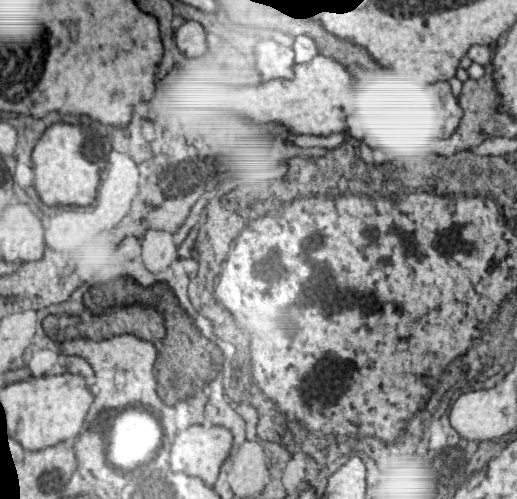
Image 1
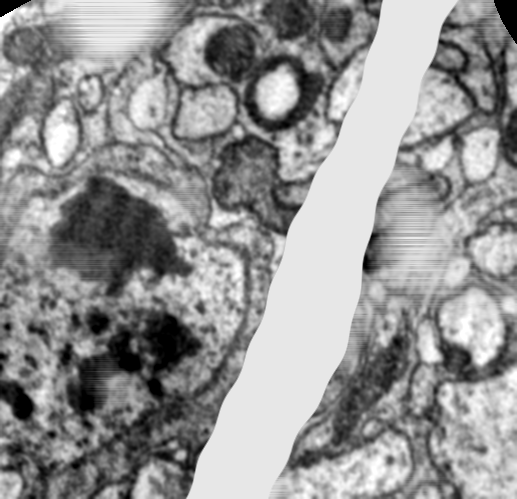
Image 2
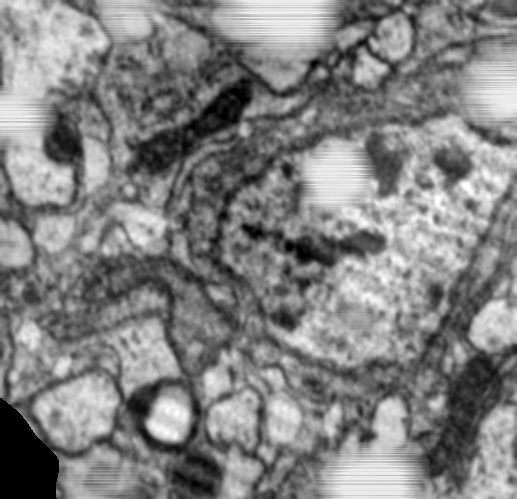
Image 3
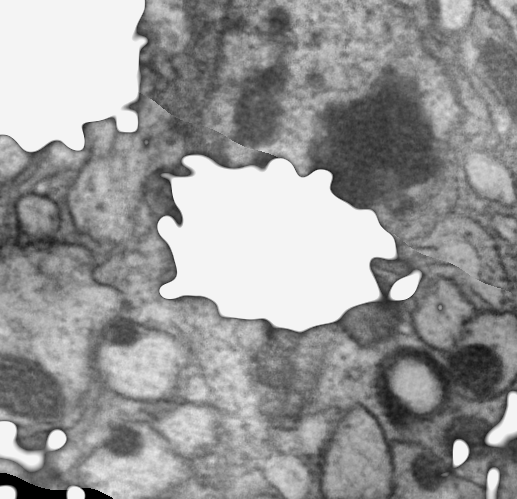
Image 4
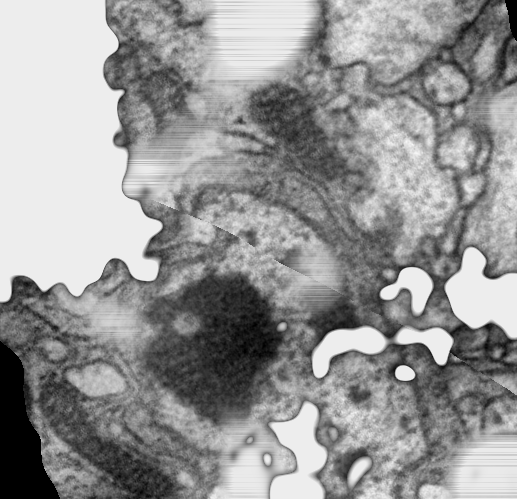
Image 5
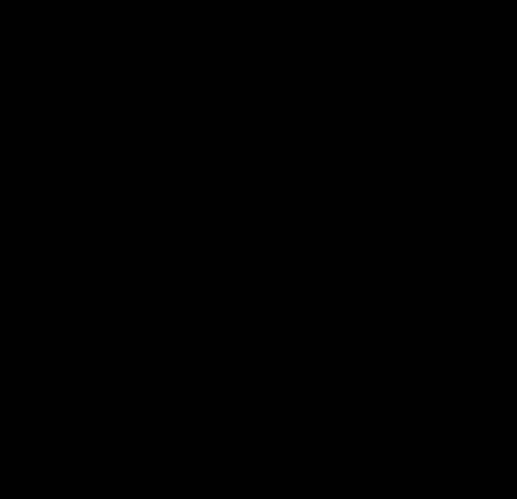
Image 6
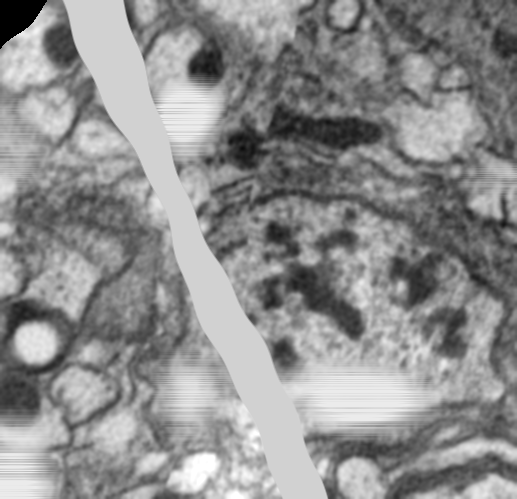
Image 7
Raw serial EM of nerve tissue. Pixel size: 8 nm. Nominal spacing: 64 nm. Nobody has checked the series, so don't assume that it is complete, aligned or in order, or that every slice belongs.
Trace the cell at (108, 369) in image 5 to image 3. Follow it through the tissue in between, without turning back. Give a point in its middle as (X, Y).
(391, 420)

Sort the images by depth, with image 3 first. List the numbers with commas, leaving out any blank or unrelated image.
3, 7, 1, 2, 4, 5

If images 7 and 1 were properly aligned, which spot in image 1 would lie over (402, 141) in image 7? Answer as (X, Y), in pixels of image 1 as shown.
(306, 124)

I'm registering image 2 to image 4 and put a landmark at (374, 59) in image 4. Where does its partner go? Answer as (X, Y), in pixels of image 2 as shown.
(38, 290)

